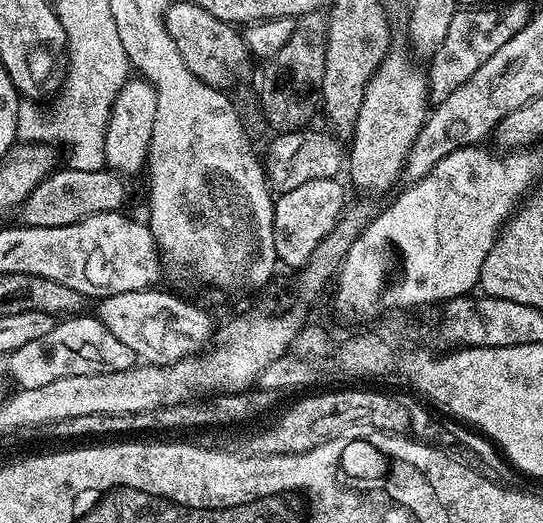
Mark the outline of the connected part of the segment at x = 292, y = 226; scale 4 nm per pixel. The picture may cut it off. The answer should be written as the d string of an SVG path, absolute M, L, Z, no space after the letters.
M339 177L326 180L309 180L290 192L275 199L274 212L274 252L281 263L299 268L314 256L318 244L330 236L334 224L338 224L340 215L346 209L344 203L344 186Z

